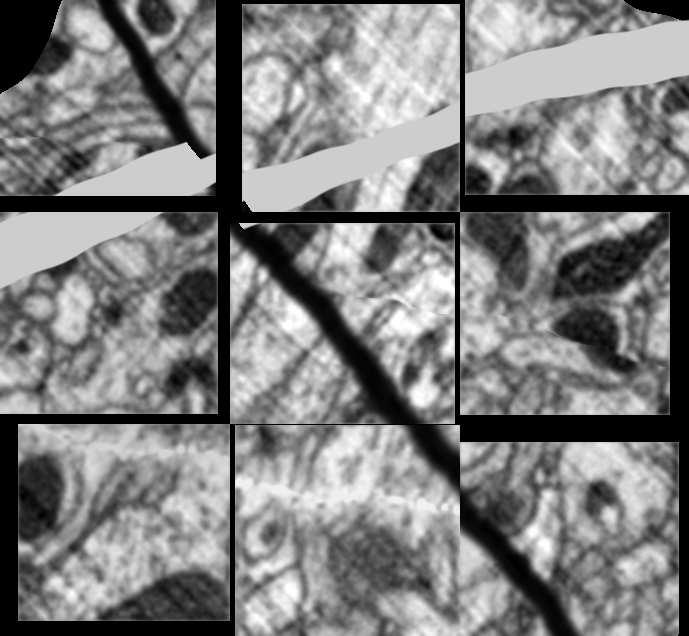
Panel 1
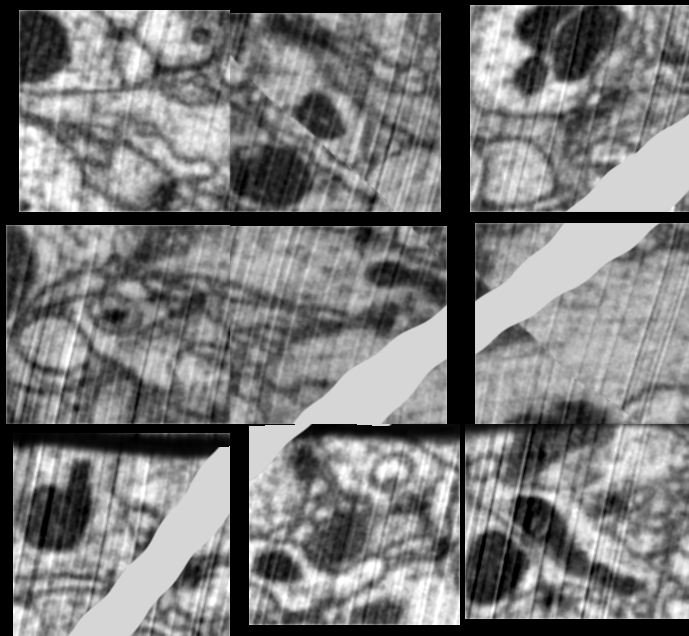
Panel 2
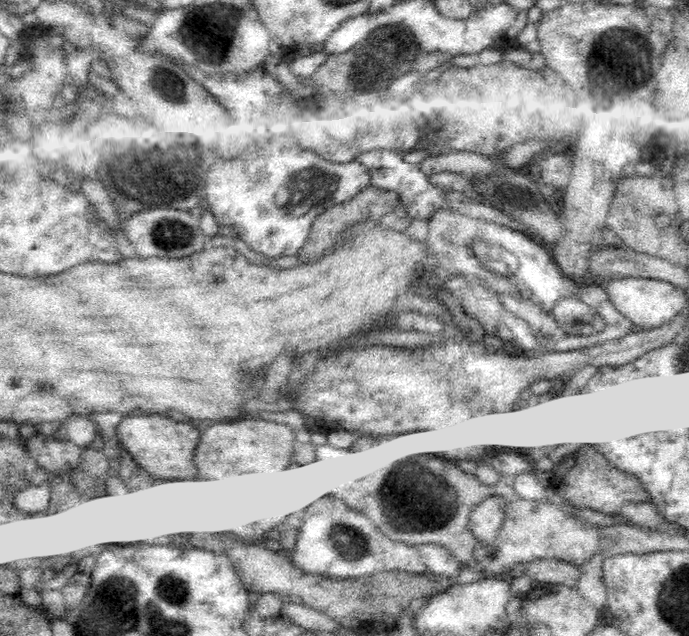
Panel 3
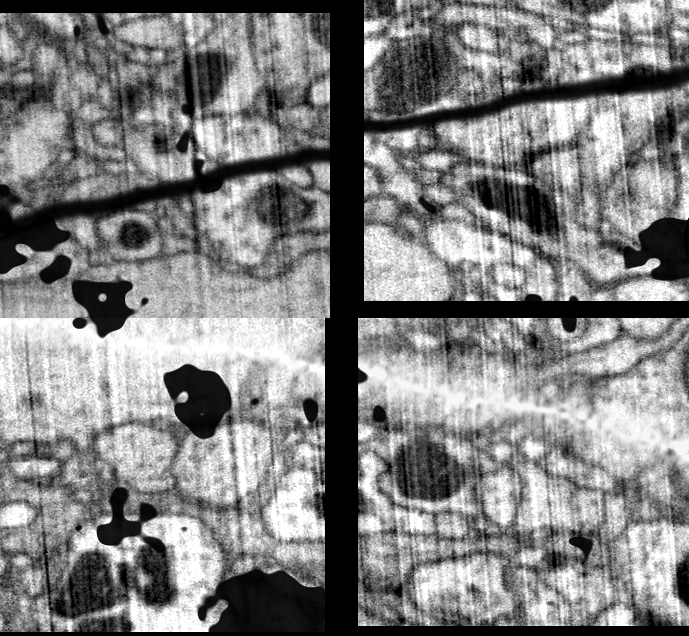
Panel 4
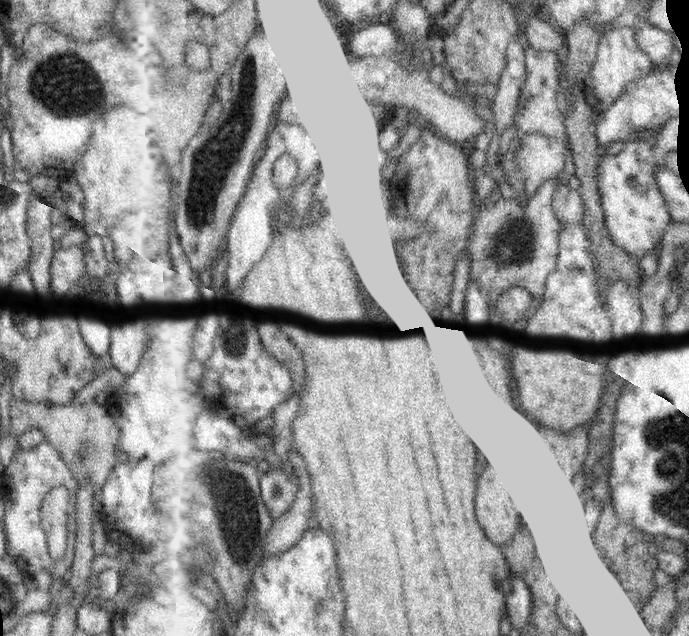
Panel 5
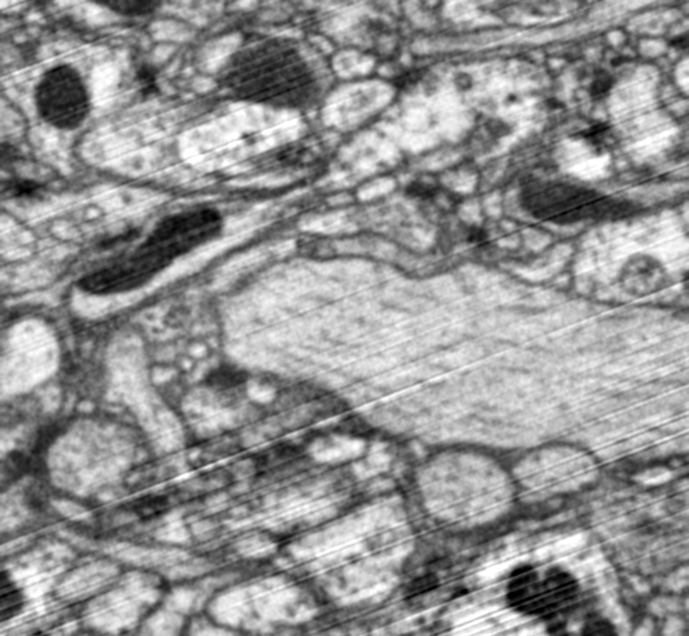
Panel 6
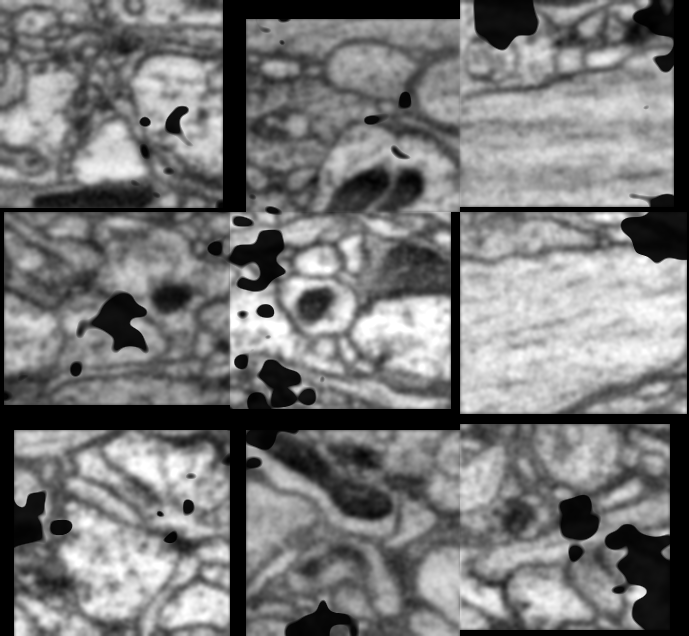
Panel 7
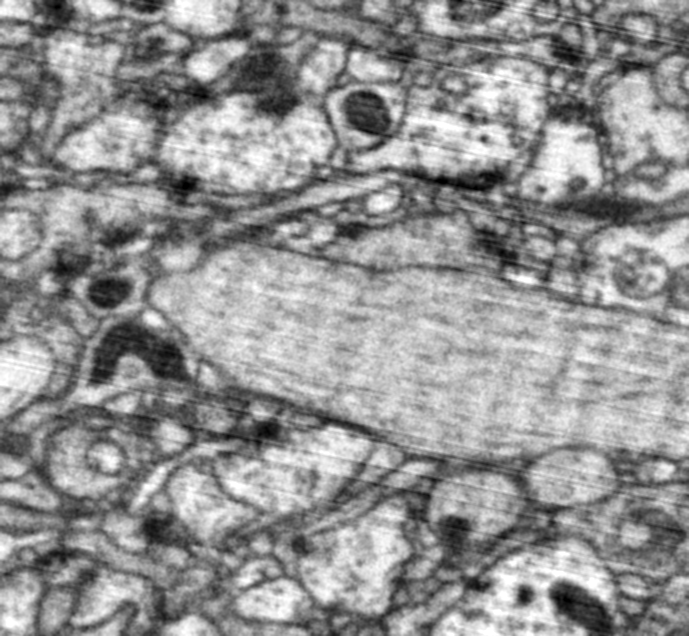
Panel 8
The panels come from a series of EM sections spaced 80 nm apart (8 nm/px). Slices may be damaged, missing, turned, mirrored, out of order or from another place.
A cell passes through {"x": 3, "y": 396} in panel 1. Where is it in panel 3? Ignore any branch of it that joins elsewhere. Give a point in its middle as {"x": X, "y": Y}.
{"x": 590, "y": 585}

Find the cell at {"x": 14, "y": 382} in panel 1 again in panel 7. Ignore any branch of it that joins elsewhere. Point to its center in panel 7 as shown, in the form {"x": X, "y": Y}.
{"x": 542, "y": 596}

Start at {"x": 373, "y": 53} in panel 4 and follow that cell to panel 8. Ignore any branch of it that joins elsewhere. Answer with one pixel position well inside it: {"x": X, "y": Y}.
{"x": 363, "y": 65}

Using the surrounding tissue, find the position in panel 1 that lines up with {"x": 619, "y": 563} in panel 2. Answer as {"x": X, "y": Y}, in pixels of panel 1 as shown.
{"x": 648, "y": 218}

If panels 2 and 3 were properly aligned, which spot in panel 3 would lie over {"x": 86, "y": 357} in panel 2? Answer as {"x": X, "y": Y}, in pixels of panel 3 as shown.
{"x": 611, "y": 282}

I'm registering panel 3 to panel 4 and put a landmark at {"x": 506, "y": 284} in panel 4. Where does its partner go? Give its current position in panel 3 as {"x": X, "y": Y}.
{"x": 501, "y": 276}

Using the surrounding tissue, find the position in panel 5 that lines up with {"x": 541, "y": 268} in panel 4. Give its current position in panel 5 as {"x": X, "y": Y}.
{"x": 269, "y": 143}

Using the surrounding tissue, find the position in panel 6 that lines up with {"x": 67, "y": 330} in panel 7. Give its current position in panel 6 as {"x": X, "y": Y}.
{"x": 165, "y": 137}

